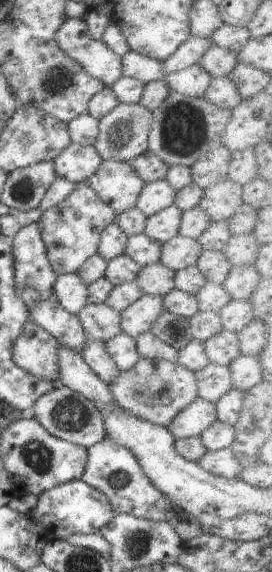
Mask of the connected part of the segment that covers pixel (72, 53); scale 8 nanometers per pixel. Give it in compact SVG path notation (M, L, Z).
M66 18L60 25L60 29L56 31L56 43L70 59L74 59L78 65L82 65L82 69L88 73L89 77L95 77L98 81L102 81L106 87L112 87L123 76L122 58L118 57L103 40L92 39L88 35L88 22L82 21L82 18Z

